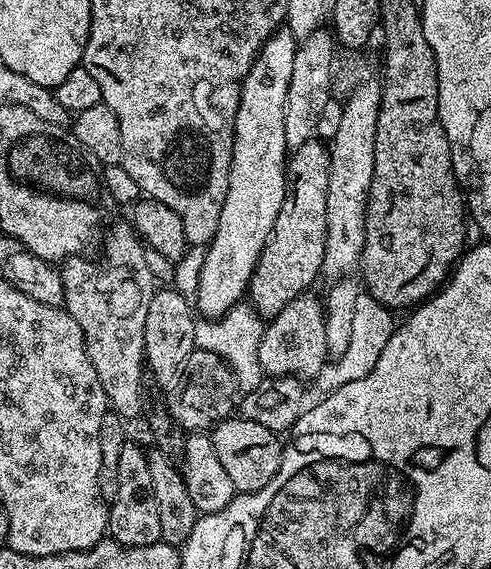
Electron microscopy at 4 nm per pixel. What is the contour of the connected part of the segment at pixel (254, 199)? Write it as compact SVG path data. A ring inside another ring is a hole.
M288 28L277 29L240 82L226 203L222 203L218 231L214 231L214 239L206 246L194 298L195 308L208 319L218 318L230 307L241 304L274 219L282 211L290 156L286 143L286 91L290 91L297 44L297 37Z

